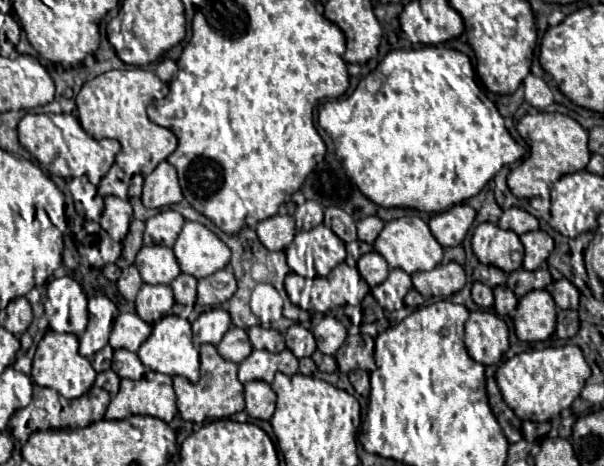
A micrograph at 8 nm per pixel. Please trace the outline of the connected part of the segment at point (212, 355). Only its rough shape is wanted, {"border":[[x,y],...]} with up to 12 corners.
{"border":[[200,346],[200,380],[174,378],[184,420],[244,410],[238,364]]}

